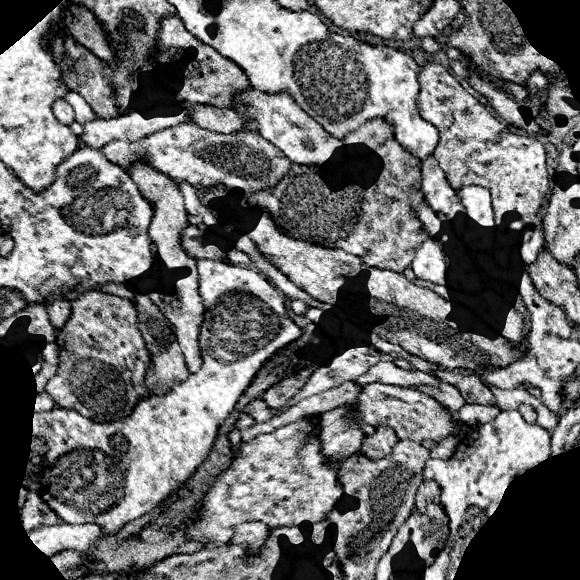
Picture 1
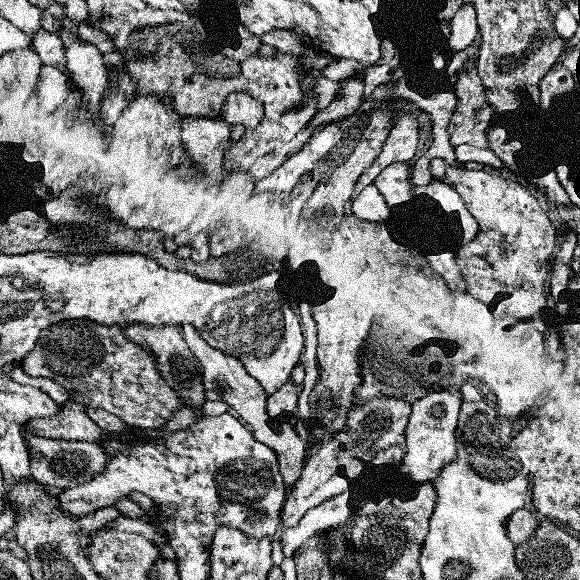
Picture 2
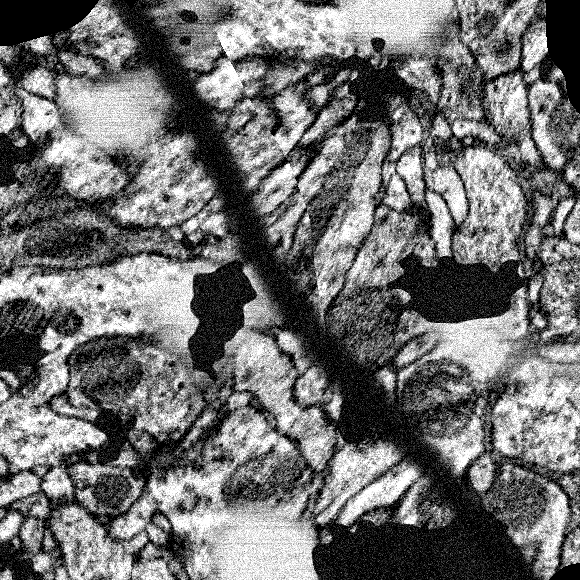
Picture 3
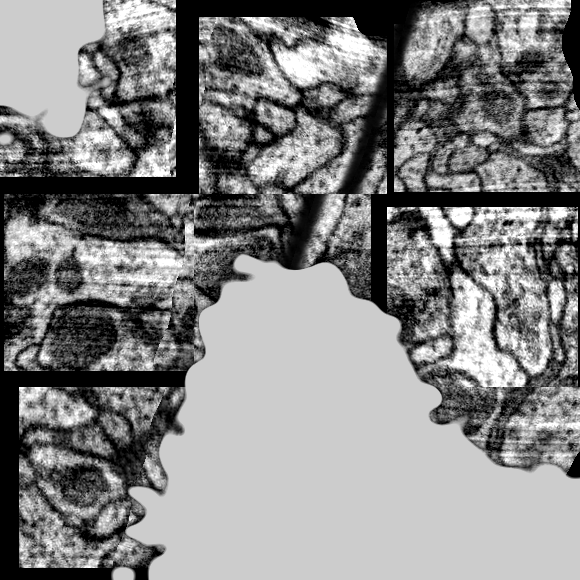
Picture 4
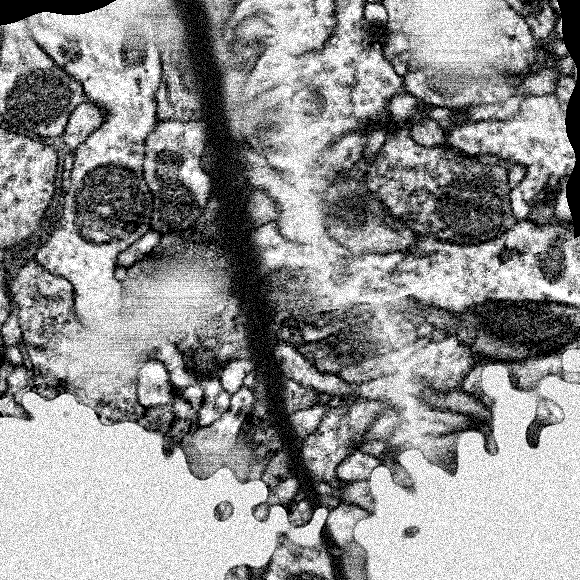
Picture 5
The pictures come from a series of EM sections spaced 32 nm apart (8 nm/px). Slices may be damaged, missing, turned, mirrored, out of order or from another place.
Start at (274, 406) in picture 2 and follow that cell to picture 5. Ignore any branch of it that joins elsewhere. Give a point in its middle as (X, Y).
(259, 210)

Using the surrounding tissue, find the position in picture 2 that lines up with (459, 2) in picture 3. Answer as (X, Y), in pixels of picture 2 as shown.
(482, 32)

